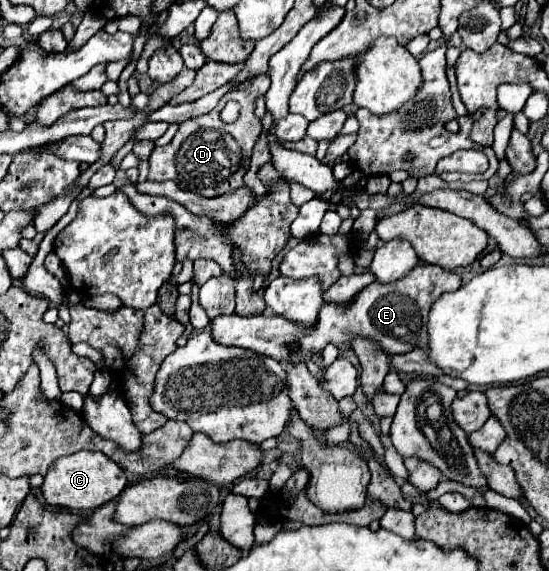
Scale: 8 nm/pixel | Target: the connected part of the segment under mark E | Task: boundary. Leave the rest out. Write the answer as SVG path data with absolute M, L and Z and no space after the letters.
M418 263L404 277L392 283L374 281L372 285L362 289L356 301L348 307L324 303L314 331L306 331L304 327L298 327L296 323L290 323L282 319L280 315L272 315L268 311L262 315L250 315L250 317L242 317L234 313L234 315L214 317L210 321L212 339L226 347L242 347L242 349L256 351L260 355L274 357L282 363L286 359L290 359L290 363L306 363L312 359L314 353L322 351L328 343L334 343L338 347L342 345L350 347L350 341L354 335L372 337L388 355L396 355L402 351L412 351L414 347L426 347L426 339L428 339L426 319L428 319L428 311L434 299L446 291L456 291L460 285L462 281L458 273L446 271L436 265Z

